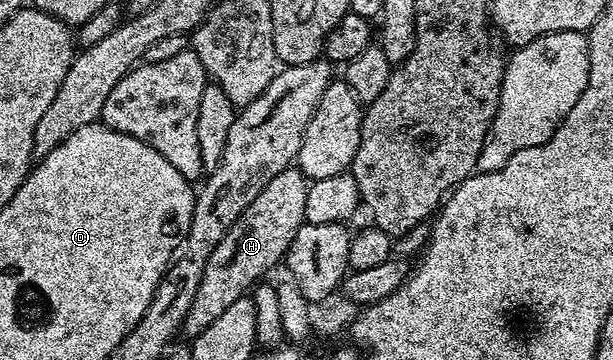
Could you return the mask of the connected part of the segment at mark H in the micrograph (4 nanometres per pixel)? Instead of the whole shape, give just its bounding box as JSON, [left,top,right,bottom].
[184,167,308,339]

